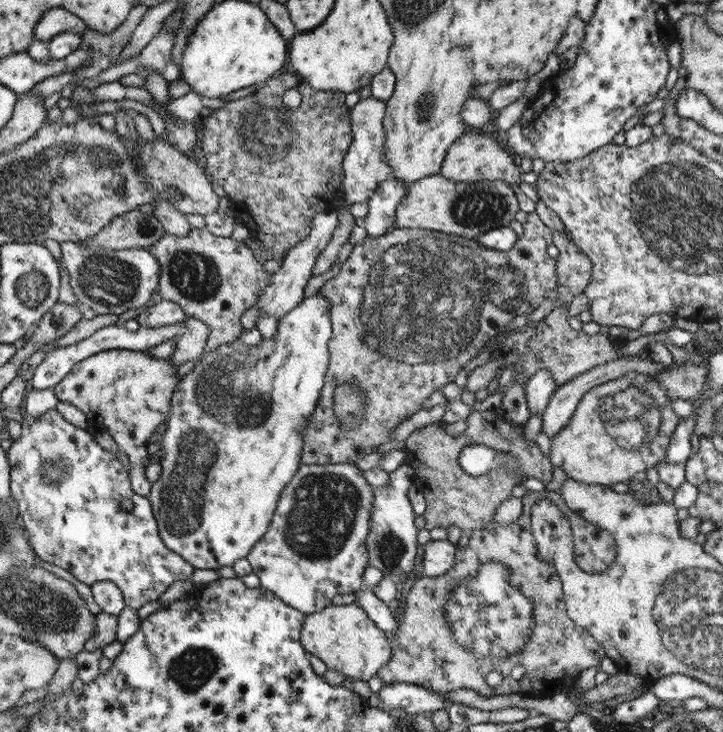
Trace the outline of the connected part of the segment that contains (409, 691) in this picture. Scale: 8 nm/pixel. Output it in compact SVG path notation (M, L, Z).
M406 682L385 684L379 692L384 702L381 710L386 709L385 712L388 709L404 709L406 713L414 715L445 710L450 705L448 693L440 694L424 686Z

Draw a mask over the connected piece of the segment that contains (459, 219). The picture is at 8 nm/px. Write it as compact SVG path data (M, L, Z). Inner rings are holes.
M440 173L421 178L407 186L408 192L398 204L395 226L390 229L412 228L466 237L475 242L484 232L509 227L520 210L513 188L500 180L478 182L453 181Z

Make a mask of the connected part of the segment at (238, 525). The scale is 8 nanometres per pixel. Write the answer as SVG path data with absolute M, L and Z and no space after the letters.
M315 293L312 297L306 297L297 304L288 314L282 316L277 322L277 334L270 341L263 340L256 346L248 346L240 340L234 343L222 344L212 350L202 362L198 362L192 371L185 375L176 385L170 400L170 414L164 422L167 426L165 434L158 436L153 443L152 449L160 454L159 461L162 466L162 475L151 486L148 500L152 505L152 512L158 524L160 538L164 544L179 554L194 568L210 568L217 571L222 566L232 567L236 560L247 557L252 547L261 540L270 526L278 501L284 487L292 480L300 466L302 449L306 445L306 428L312 411L320 398L322 387L330 363L328 342L332 337L332 324L328 314L328 297Z

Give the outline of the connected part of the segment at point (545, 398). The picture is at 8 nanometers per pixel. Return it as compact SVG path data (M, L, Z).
M538 369L525 386L525 397L530 414L542 416L557 387L548 369Z

